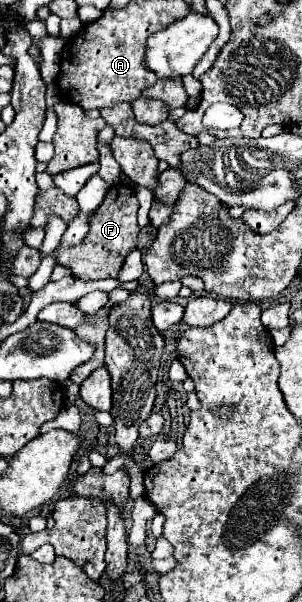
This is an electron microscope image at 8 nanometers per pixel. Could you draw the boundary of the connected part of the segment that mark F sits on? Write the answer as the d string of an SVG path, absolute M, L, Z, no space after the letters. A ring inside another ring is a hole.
M115 183L107 191L103 203L93 211L89 217L89 233L85 239L69 249L55 249L55 261L57 265L67 267L73 277L81 281L91 281L91 279L107 279L107 277L117 277L125 255L131 249L137 249L137 235L139 235L139 225L137 225L137 209L139 201L135 197L135 189L131 185Z

